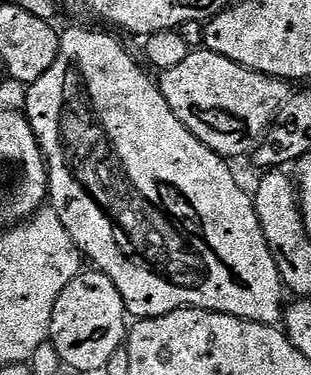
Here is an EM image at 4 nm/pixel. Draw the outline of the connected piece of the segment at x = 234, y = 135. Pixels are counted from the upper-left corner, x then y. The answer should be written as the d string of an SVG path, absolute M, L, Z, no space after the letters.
M206 50L188 51L185 62L158 73L157 83L169 110L206 148L224 158L254 153L293 95L288 81L254 72L219 52Z

